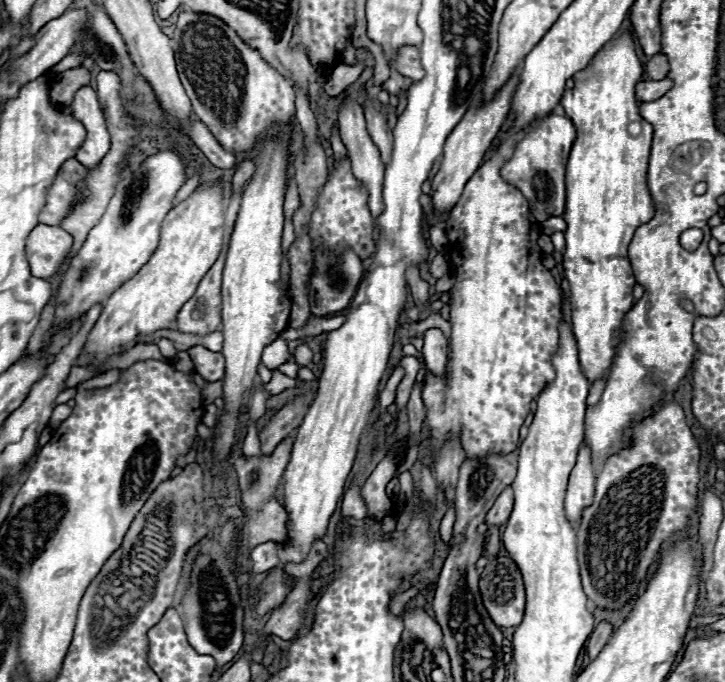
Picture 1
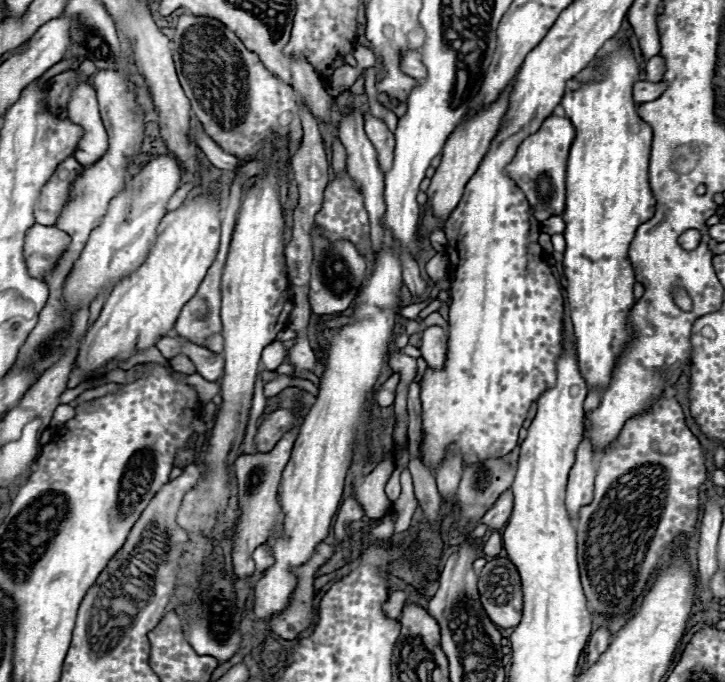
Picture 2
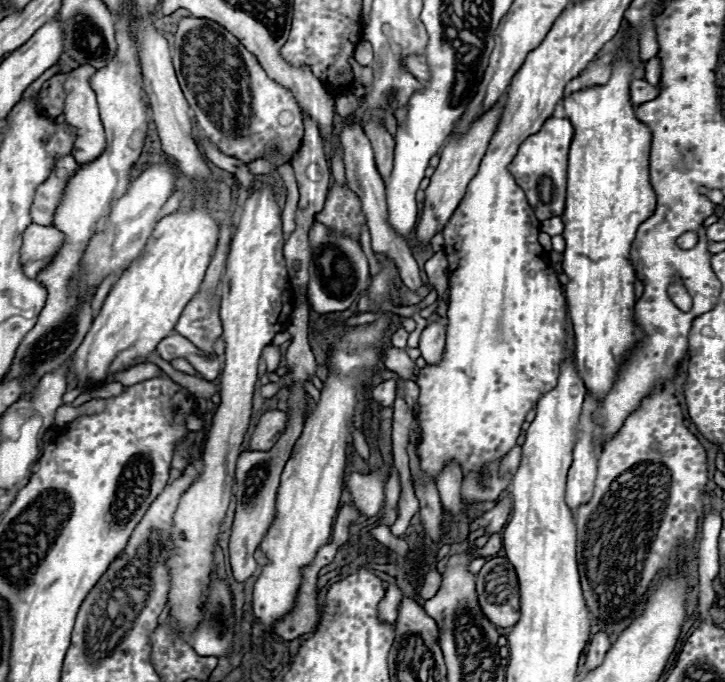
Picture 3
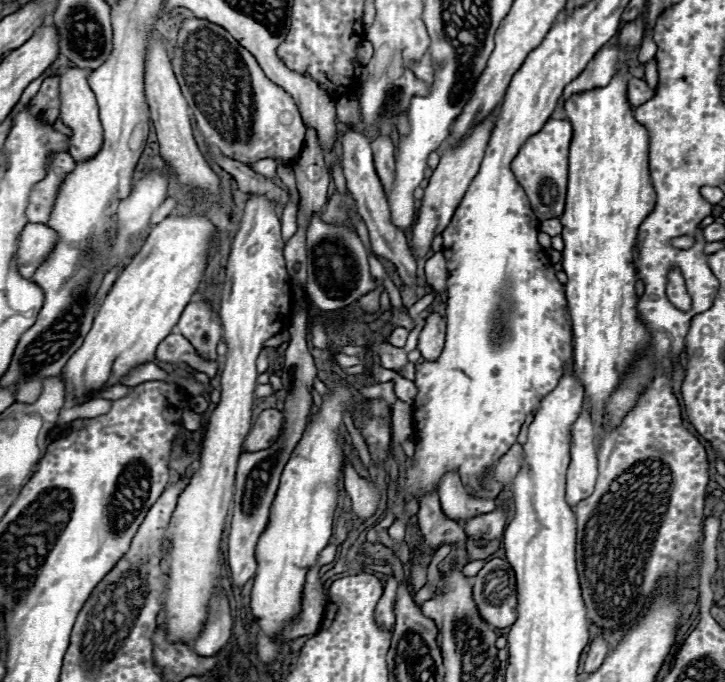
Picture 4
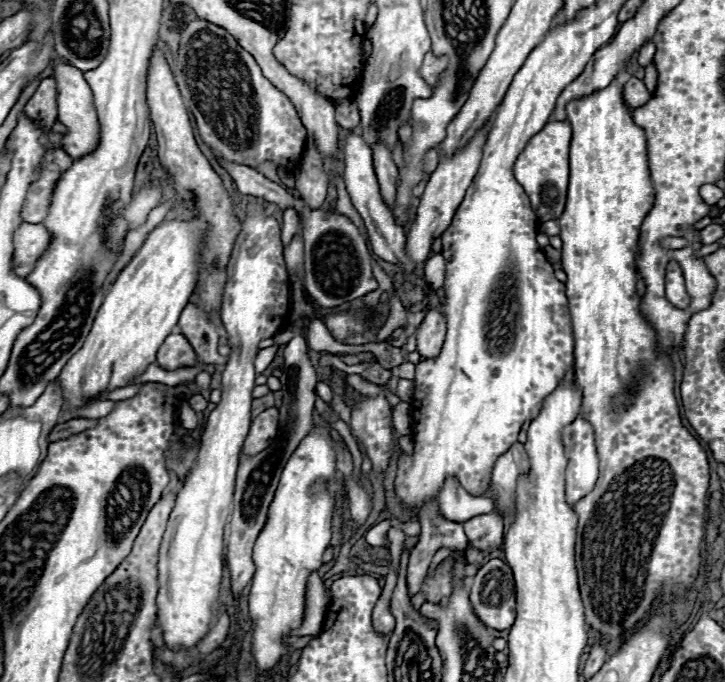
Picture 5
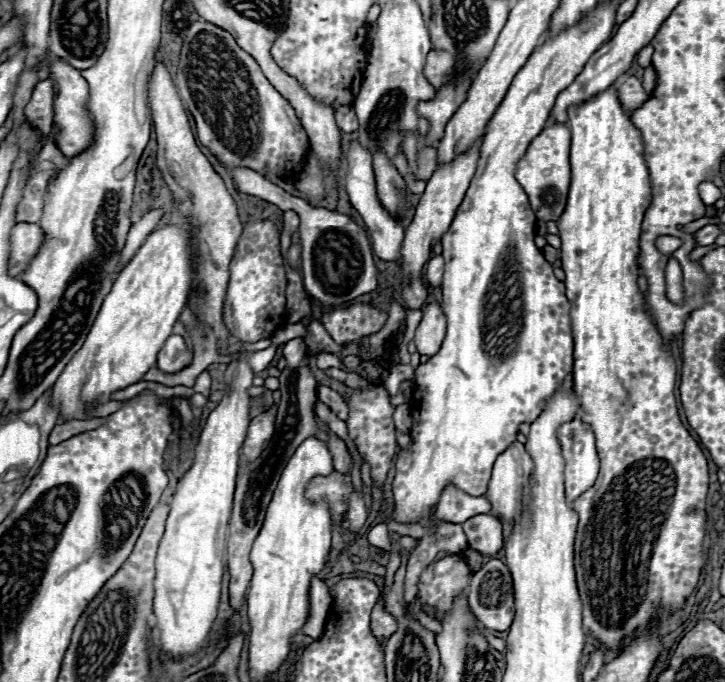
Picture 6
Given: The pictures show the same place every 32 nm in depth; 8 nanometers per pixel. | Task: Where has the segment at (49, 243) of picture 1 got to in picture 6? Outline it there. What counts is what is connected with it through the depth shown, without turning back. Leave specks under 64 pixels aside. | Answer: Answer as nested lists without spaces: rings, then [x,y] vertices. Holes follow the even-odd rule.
[[[18,222],[10,232],[10,256],[8,256],[8,274],[18,276],[28,268],[28,262],[34,258],[42,246],[44,232],[38,224]]]

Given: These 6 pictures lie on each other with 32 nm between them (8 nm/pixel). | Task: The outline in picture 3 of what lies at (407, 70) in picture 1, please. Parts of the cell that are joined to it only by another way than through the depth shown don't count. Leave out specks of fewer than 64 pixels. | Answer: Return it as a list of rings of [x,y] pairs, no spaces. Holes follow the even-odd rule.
[[[410,56],[406,58],[406,70],[410,74],[414,74],[418,80],[428,80],[430,72],[428,72],[428,64],[426,64],[426,58],[424,56]]]

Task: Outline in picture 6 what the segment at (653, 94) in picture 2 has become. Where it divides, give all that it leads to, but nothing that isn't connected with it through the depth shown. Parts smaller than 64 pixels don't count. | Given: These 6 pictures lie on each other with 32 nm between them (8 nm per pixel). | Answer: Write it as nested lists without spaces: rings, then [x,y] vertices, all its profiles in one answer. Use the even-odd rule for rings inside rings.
[[[634,76],[626,78],[620,86],[618,86],[618,98],[620,98],[620,104],[626,112],[632,112],[636,108],[640,108],[640,104],[644,104],[650,96],[644,92],[642,88],[642,82]]]

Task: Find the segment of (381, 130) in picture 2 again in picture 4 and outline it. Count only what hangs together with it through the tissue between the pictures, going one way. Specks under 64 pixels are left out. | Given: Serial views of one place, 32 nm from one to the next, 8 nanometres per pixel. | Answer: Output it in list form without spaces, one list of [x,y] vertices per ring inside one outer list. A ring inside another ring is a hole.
[[[378,136],[372,142],[372,150],[374,150],[374,166],[376,166],[376,172],[378,172],[378,178],[382,182],[384,194],[388,196],[388,192],[392,192],[392,180],[394,180],[394,172],[396,172],[394,144],[388,138]]]

